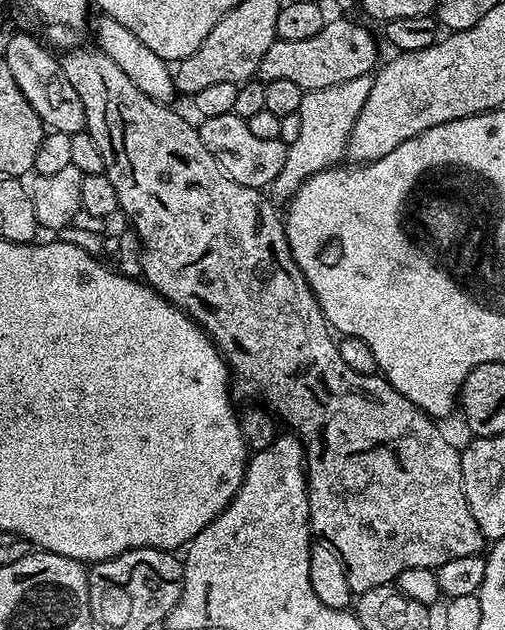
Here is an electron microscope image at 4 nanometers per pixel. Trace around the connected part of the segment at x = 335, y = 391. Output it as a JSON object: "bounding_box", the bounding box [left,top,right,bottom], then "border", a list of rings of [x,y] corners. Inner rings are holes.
{"bounding_box":[59,45,486,596],"border":[[[91,45],[80,46],[77,50],[68,50],[64,55],[59,55],[62,72],[66,74],[71,87],[78,92],[85,109],[86,132],[98,144],[98,152],[102,152],[104,161],[104,175],[114,184],[114,192],[118,192],[118,204],[122,214],[129,218],[131,229],[136,231],[144,247],[144,255],[140,258],[144,265],[143,281],[147,282],[153,290],[188,314],[194,321],[208,333],[216,349],[224,356],[231,377],[240,385],[244,394],[249,394],[249,399],[268,407],[277,419],[284,422],[285,427],[291,428],[306,455],[306,473],[308,476],[308,521],[312,523],[312,532],[317,539],[330,543],[336,549],[338,556],[344,561],[346,580],[350,580],[353,595],[359,596],[370,588],[378,588],[395,583],[402,572],[410,568],[426,568],[431,570],[446,564],[446,560],[458,560],[458,556],[483,555],[486,550],[486,539],[478,528],[478,520],[470,512],[470,504],[466,504],[466,492],[462,484],[462,464],[460,463],[460,450],[452,447],[452,442],[439,430],[437,423],[429,418],[423,410],[410,400],[406,400],[386,381],[379,373],[359,374],[354,368],[349,368],[346,360],[342,360],[340,347],[333,331],[324,318],[318,300],[312,294],[310,284],[298,268],[294,256],[290,252],[288,237],[284,232],[281,215],[276,215],[274,207],[268,203],[267,193],[250,188],[246,184],[238,184],[226,176],[226,172],[206,152],[206,144],[202,144],[199,129],[191,126],[176,110],[171,110],[171,105],[155,102],[146,96],[135,84],[130,81],[130,76],[110,60],[99,48]]]}

